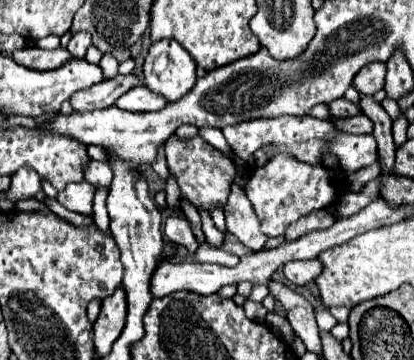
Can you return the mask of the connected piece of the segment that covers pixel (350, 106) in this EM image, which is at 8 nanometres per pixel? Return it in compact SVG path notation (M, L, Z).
M340 97L340 99L336 99L336 101L330 103L330 115L336 117L336 119L340 119L340 117L354 117L358 113L362 113L360 107L354 105L352 101L344 99L344 97Z

